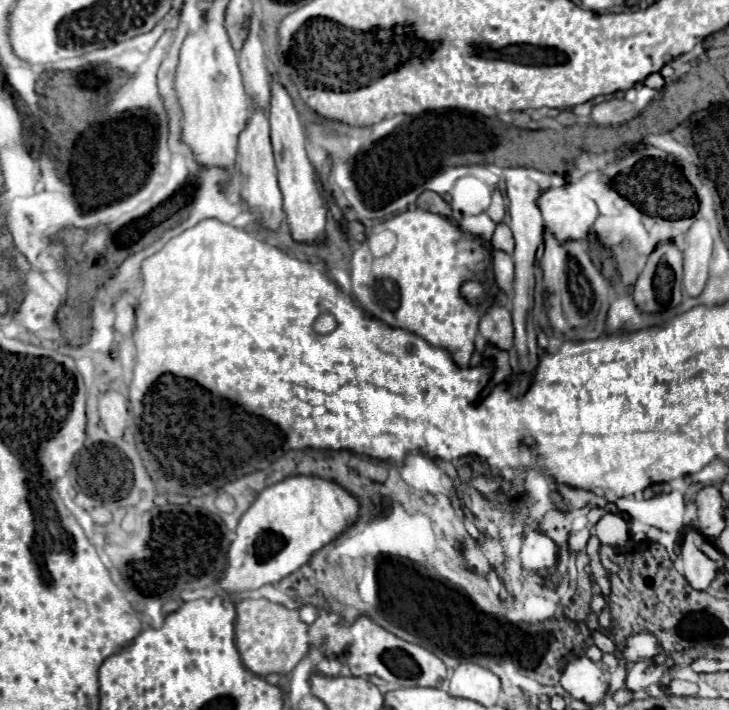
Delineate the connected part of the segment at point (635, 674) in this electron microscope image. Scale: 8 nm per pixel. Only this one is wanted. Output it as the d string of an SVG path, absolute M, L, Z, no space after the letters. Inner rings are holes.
M636 661L626 675L626 689L638 693L654 683L660 683L664 677L664 667L648 661Z

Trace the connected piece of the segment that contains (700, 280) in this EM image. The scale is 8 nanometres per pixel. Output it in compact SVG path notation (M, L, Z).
M696 219L692 227L676 239L684 255L684 287L686 293L696 297L702 293L708 279L708 263L712 257L712 233L706 219Z

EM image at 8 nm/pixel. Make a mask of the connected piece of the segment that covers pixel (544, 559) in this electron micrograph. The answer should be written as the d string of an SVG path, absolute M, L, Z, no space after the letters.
M528 529L522 539L520 559L526 569L550 569L558 559L558 551L554 541L544 533L540 533L538 529Z

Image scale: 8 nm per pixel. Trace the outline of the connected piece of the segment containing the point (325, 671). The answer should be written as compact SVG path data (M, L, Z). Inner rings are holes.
M334 657L334 659L322 659L322 661L316 665L316 673L324 675L324 677L338 677L342 667L344 667L344 665L342 665L340 657Z

